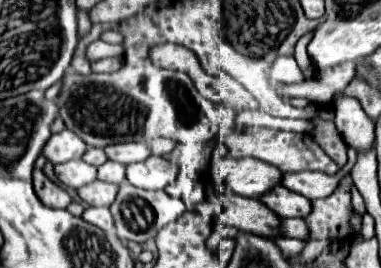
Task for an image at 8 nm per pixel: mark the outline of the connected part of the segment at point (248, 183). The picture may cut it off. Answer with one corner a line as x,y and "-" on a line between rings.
224,158
218,164
218,176
234,194
246,198
260,198
282,184
282,172
276,166
254,158

